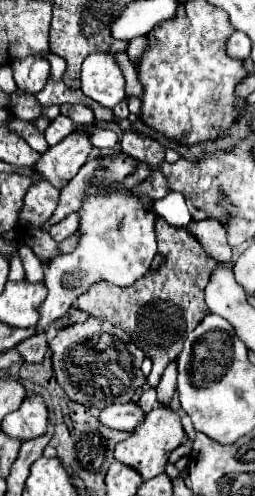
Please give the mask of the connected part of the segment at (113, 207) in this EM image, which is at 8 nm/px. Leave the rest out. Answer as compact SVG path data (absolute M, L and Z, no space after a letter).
M106 156L90 178L90 188L86 190L84 204L78 210L78 246L74 252L54 258L44 272L48 296L40 308L40 328L46 328L50 322L62 318L68 308L74 306L76 298L88 292L88 288L96 282L108 282L126 288L150 270L150 264L158 254L154 236L154 222L158 214L154 212L154 200L138 198L130 188L116 188L136 172L136 166L138 162L132 156Z

